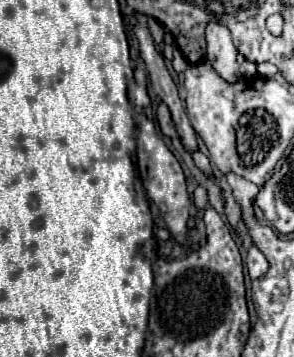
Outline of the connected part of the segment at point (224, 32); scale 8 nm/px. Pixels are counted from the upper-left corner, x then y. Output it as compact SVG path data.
M207 23L207 59L219 71L223 79L229 83L235 83L235 79L241 79L239 65L237 65L237 49L231 41L231 33L225 25L219 23Z

